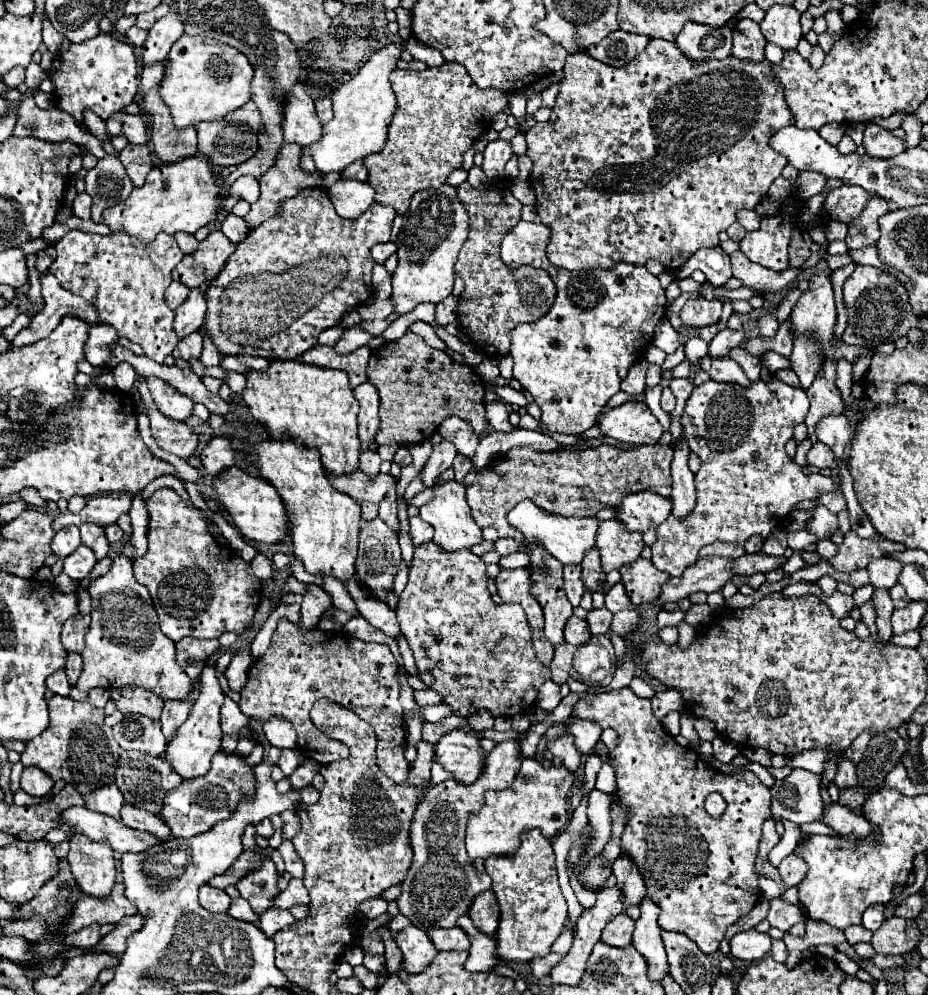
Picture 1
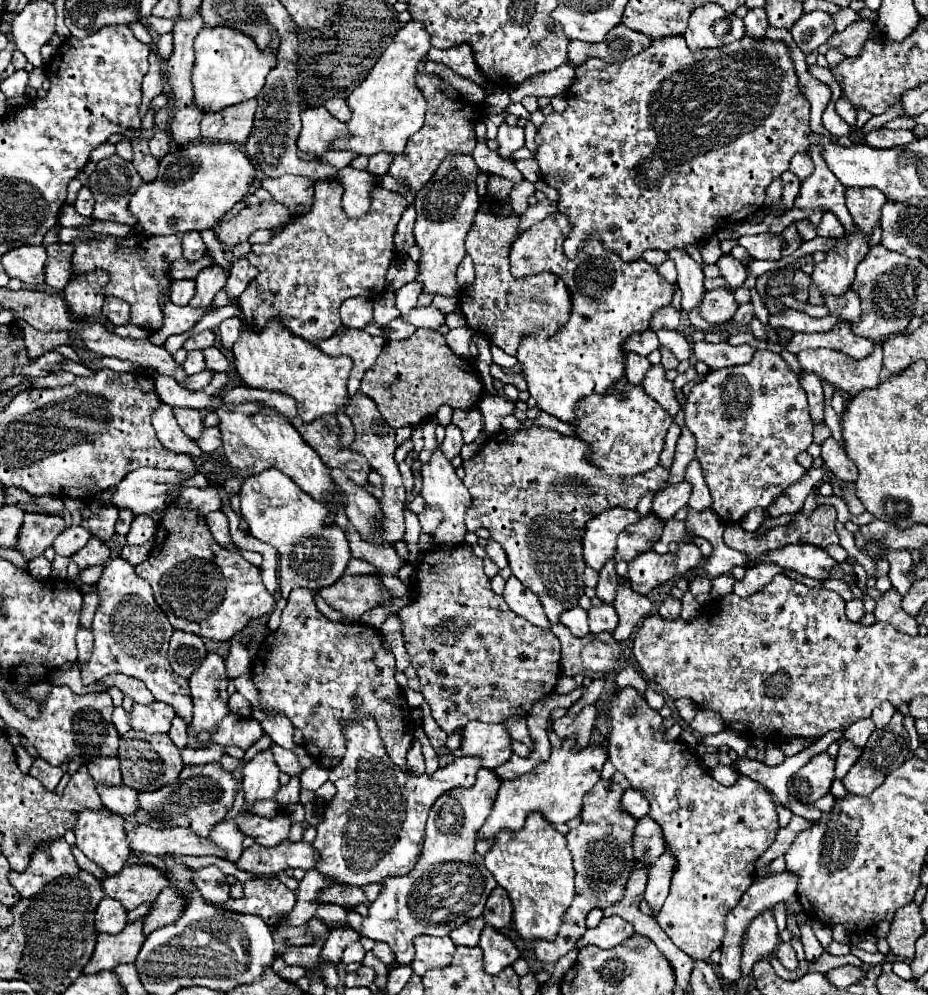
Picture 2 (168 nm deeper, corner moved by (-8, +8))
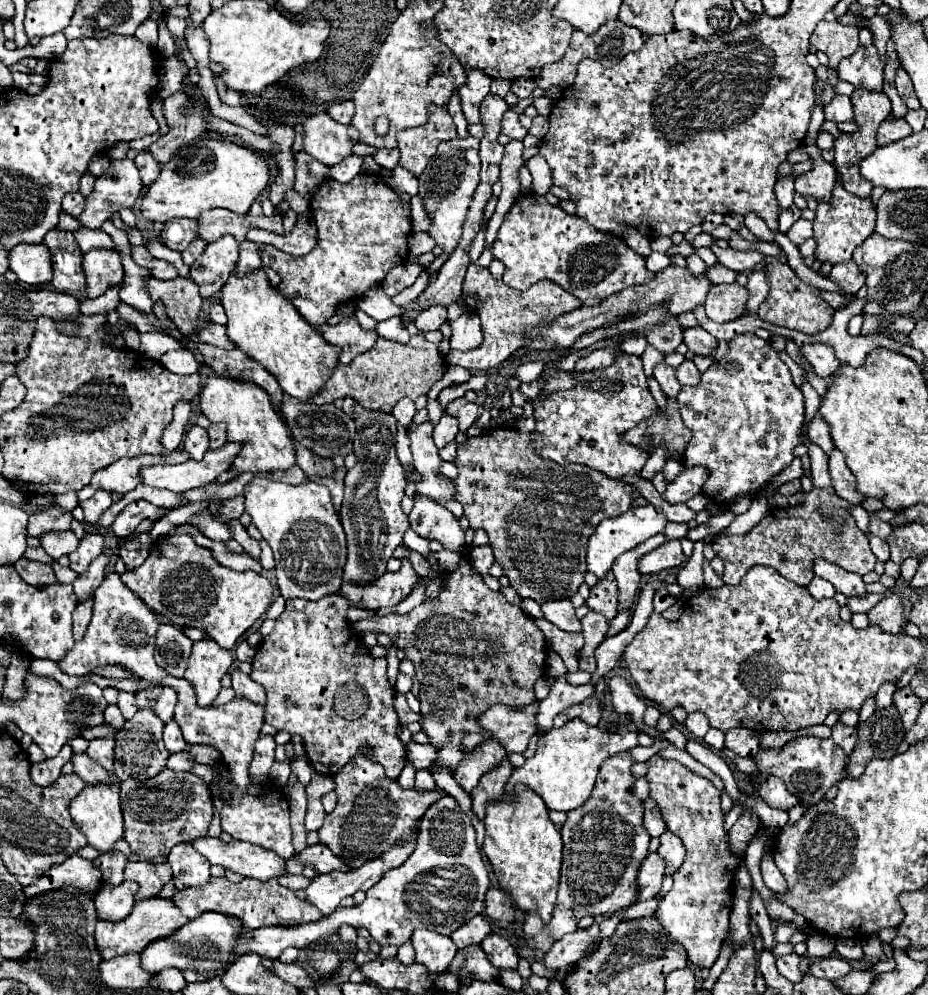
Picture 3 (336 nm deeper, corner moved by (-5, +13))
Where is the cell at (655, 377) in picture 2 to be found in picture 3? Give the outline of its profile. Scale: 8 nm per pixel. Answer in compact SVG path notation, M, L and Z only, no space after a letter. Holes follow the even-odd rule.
M647 345L647 349L645 349L643 355L641 355L641 361L643 361L643 367L645 367L645 375L653 375L655 363L659 363L663 357L665 357L665 355L663 355L661 351L657 351L655 347Z

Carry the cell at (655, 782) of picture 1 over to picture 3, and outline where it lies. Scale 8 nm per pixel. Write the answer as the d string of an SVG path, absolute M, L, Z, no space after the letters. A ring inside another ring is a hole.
M655 755L647 765L649 773L645 779L651 785L651 797L661 807L667 829L675 833L687 849L685 863L673 873L673 889L663 897L655 915L671 939L687 949L689 961L695 967L711 969L727 937L733 881L739 865L739 857L729 853L727 831L723 831L725 815L721 811L721 793L709 779L695 775L679 761L665 761Z

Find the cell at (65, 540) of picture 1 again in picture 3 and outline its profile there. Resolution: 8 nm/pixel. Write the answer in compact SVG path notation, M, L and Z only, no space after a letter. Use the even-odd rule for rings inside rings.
M55 531L55 533L43 533L41 537L41 547L47 551L49 557L55 561L61 555L69 555L77 547L77 537L71 531Z

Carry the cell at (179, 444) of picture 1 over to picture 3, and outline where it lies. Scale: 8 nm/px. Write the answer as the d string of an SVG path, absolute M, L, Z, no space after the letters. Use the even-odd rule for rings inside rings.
M211 423L207 427L207 433L209 433L209 441L211 441L211 449L219 449L227 443L227 433L225 433L225 425L223 423Z

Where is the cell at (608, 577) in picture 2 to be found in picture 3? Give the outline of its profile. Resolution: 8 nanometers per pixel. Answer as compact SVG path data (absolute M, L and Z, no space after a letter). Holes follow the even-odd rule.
M609 573L605 579L601 579L587 599L587 607L591 611L597 611L605 615L607 621L611 621L617 615L617 581L613 573Z

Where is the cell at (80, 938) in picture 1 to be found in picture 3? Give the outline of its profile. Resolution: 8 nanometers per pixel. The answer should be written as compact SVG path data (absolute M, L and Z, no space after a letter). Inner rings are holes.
M123 881L117 887L103 885L95 897L97 917L105 921L121 921L131 913L137 891L139 891L139 885L135 885L135 881Z

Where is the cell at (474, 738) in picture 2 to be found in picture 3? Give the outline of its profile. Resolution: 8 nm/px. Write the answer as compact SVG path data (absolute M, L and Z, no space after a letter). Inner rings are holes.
M533 701L531 705L525 705L523 709L519 707L509 707L509 705L493 705L483 717L479 717L479 725L483 725L485 731L491 731L491 739L499 741L507 753L523 753L527 749L529 739L539 731L535 715L539 711L539 701Z

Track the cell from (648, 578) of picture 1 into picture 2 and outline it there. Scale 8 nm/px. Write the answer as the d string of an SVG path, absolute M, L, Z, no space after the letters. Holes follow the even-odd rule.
M696 544L682 546L682 554L678 554L678 558L670 558L670 554L660 556L658 552L648 550L646 554L640 554L628 562L628 578L632 590L644 596L672 578L682 578L686 570L694 568L702 558L704 556Z

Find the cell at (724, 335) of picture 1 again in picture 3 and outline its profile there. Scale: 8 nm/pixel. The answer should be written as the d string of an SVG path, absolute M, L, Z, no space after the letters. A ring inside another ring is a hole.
M765 269L753 271L753 273L749 275L747 291L749 291L747 311L749 311L749 313L757 313L759 305L765 301L767 293L769 293L769 283L767 283L767 271L765 271Z

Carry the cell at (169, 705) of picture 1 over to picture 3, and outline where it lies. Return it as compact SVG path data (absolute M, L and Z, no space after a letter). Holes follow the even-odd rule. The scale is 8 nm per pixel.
M169 721L169 723L165 725L163 743L165 743L165 747L167 747L169 753L181 753L181 751L187 747L187 743L183 741L181 729L179 729L179 725L175 725L175 721Z

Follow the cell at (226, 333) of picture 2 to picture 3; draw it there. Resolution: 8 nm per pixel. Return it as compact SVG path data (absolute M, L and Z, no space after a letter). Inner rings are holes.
M213 303L213 305L209 307L209 321L211 321L211 323L221 323L221 325L227 323L225 309L223 309L221 303Z

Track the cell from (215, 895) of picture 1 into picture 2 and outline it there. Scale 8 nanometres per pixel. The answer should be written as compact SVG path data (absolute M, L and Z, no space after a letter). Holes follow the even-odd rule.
M216 866L194 870L194 882L202 896L212 904L222 904L230 898L230 884L226 882L226 874Z

